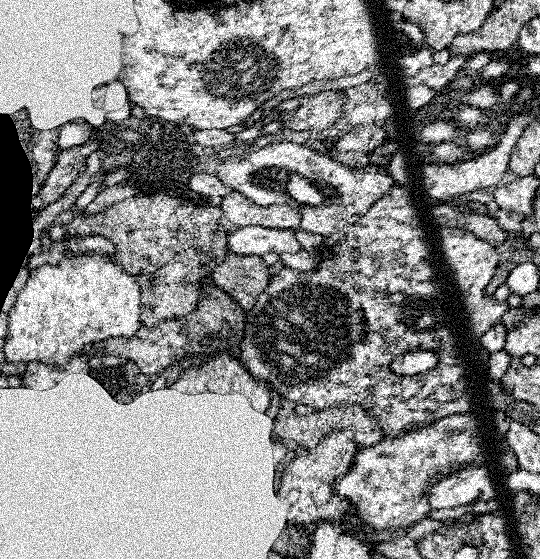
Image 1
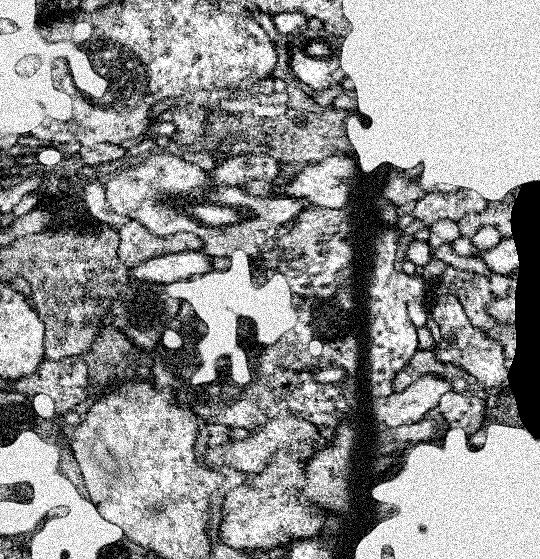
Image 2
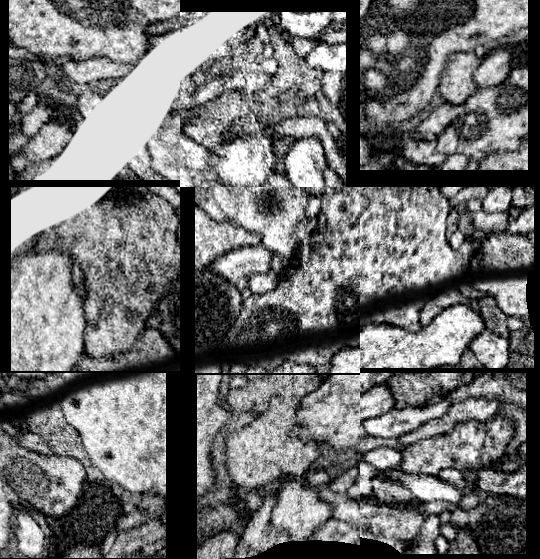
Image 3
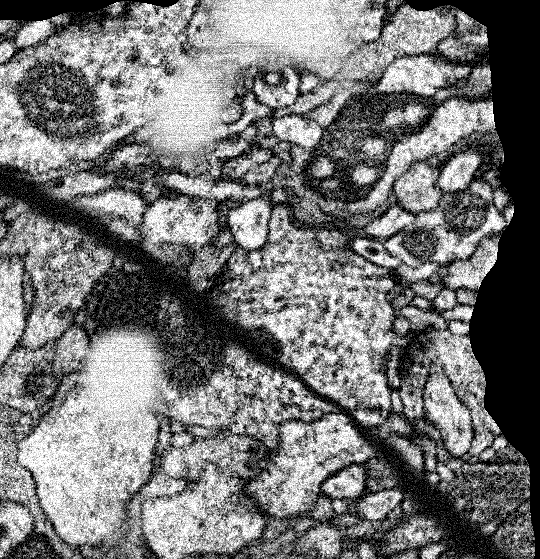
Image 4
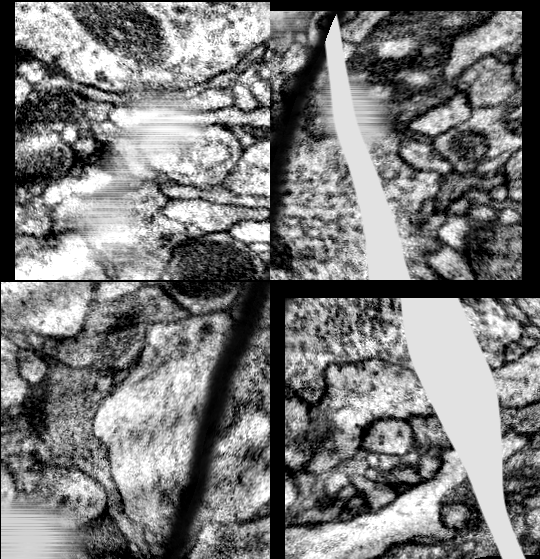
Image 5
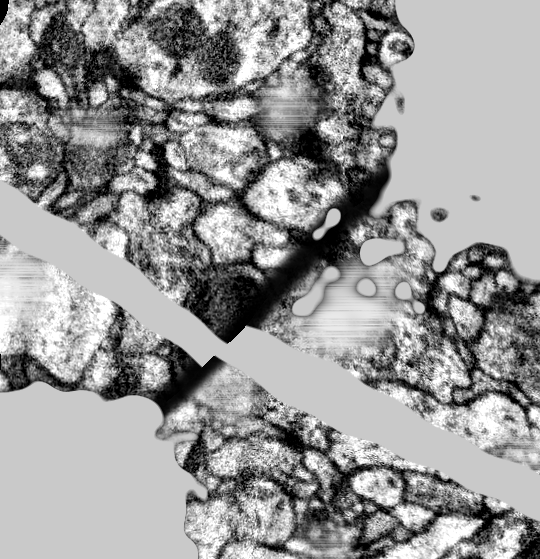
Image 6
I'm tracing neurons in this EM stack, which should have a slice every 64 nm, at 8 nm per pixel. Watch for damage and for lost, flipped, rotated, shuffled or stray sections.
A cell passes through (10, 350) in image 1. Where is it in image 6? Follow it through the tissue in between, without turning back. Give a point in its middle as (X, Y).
(54, 310)

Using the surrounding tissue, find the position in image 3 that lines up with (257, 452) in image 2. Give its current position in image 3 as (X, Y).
(265, 391)

